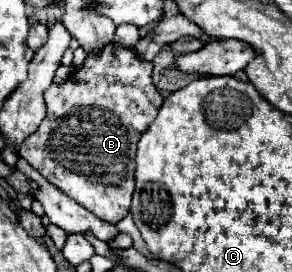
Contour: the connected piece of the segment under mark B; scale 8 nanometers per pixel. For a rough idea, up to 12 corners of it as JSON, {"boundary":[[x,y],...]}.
{"boundary":[[108,45],[44,93],[24,157],[102,221],[130,213],[152,63]]}

